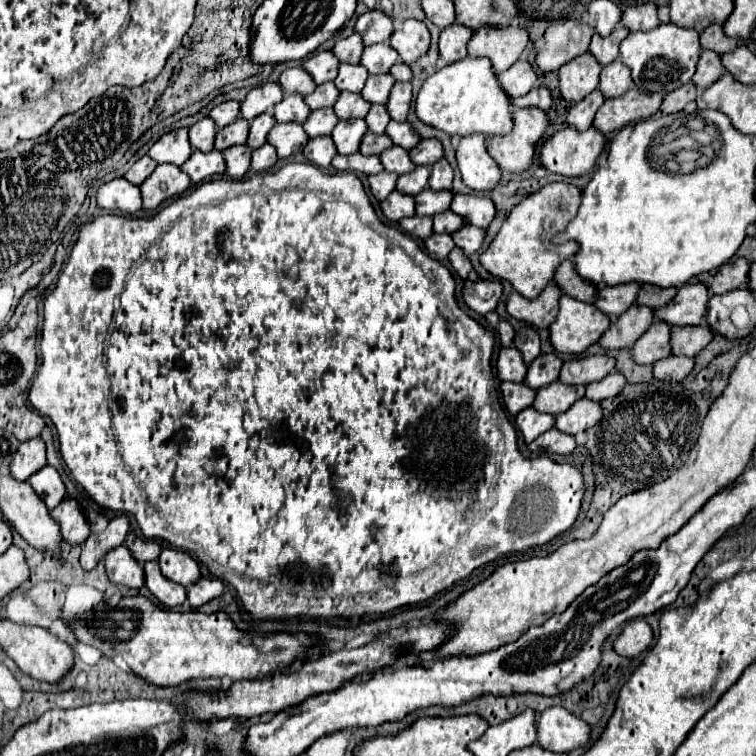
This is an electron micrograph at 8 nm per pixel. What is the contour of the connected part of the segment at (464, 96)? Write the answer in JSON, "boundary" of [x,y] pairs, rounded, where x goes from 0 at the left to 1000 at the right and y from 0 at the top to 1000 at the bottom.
{"boundary":[[[616,75],[606,83],[590,86],[587,91],[569,99],[548,136],[550,155],[593,179],[624,179],[638,176],[643,181],[648,179],[669,179],[677,173],[677,152],[675,152],[675,131],[669,131],[669,123],[659,112],[659,102],[653,99],[648,81],[640,78],[624,78]]]}

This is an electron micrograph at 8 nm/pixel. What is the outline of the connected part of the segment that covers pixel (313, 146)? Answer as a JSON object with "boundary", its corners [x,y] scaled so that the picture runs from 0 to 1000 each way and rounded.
{"boundary":[[[418,181],[418,184],[410,184],[405,189],[405,194],[402,194],[399,202],[418,221],[434,224],[439,208],[444,205],[444,192],[442,192],[439,181]]]}

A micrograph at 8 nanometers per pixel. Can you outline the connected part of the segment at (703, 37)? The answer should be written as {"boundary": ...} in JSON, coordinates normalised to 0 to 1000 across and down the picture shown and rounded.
{"boundary":[[[939,33],[934,36],[929,44],[926,44],[926,57],[929,57],[929,65],[939,65],[950,73],[958,73],[958,70],[966,70],[974,65],[976,54],[974,52],[966,52],[958,46],[955,41],[955,33]]]}

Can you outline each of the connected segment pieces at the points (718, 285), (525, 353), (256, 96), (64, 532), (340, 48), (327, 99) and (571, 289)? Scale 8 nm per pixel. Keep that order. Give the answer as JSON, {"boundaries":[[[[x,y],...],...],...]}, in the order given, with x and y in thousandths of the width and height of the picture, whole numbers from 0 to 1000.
{"boundaries":[[[[968,343],[966,348],[955,351],[942,366],[942,374],[937,374],[939,388],[955,390],[984,380],[989,374],[989,353],[992,348],[987,343]]],[[[690,433],[683,438],[680,443],[680,454],[677,454],[688,467],[690,467],[690,475],[701,483],[712,467],[714,467],[714,446],[712,440],[704,435],[704,433]]],[[[349,110],[344,115],[336,115],[317,139],[317,155],[333,160],[336,155],[357,147],[365,136],[373,134],[373,128],[376,123],[368,110]]],[[[85,657],[77,671],[66,676],[69,687],[79,694],[79,708],[93,721],[106,721],[119,708],[119,692],[114,689],[111,679],[106,676],[106,668],[95,657]]],[[[466,44],[463,49],[447,54],[442,62],[439,62],[439,70],[442,75],[450,81],[450,83],[474,83],[476,81],[476,73],[479,73],[479,52]]],[[[434,107],[434,110],[429,110],[429,112],[421,112],[415,123],[402,126],[402,134],[405,134],[405,139],[407,139],[413,147],[415,147],[415,144],[429,144],[429,142],[439,142],[439,139],[444,136],[447,123],[450,123],[450,120],[444,118],[444,112],[442,112],[439,107]]],[[[757,345],[741,348],[741,353],[733,358],[733,369],[730,372],[741,380],[741,385],[746,390],[754,390],[754,393],[759,393],[765,398],[786,401],[786,396],[788,396],[788,382],[759,358],[759,348]]]]}

